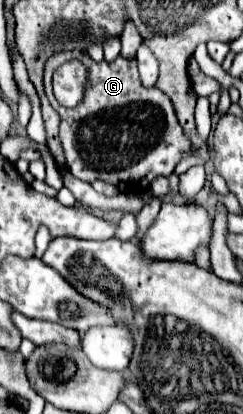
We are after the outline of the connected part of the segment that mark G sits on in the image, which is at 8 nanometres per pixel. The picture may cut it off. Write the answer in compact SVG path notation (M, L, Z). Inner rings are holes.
M64 51L46 61L44 91L50 105L62 119L60 141L66 153L66 165L72 169L74 177L86 183L102 179L116 185L120 193L144 195L148 193L152 179L158 175L168 177L180 161L180 155L190 147L182 127L178 125L172 101L156 87L142 87L136 61L118 57L112 65L108 65L106 61L94 63L88 53ZM72 59L86 65L88 81L82 103L74 109L66 109L52 95L52 75L58 65Z

